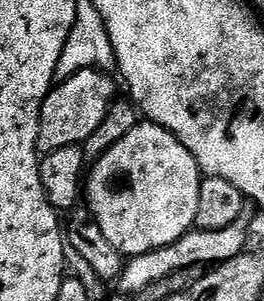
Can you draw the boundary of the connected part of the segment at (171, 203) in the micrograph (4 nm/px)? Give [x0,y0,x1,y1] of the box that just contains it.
[84,122,203,258]

